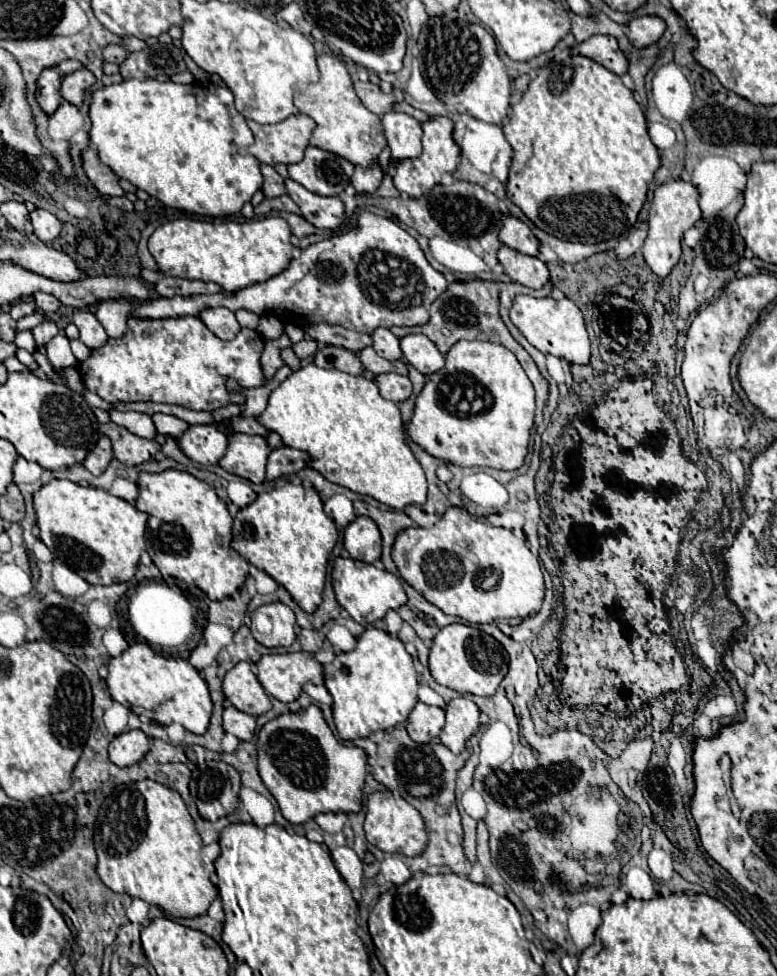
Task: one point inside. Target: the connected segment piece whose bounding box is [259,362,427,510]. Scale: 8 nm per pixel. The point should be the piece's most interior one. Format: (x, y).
(356, 439)

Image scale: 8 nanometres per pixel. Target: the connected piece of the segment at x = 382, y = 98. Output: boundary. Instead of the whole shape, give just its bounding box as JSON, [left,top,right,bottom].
[353,82,399,116]

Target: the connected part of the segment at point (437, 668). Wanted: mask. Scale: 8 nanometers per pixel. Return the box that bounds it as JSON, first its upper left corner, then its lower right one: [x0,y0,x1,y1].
[429,624,509,696]

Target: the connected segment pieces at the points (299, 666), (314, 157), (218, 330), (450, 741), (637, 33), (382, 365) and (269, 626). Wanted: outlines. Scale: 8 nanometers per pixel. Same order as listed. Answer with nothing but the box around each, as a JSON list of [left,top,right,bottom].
[[257,652,325,704],[289,146,355,196],[199,306,241,340],[439,698,479,752],[627,16,667,48],[359,348,407,376],[251,602,295,648]]

